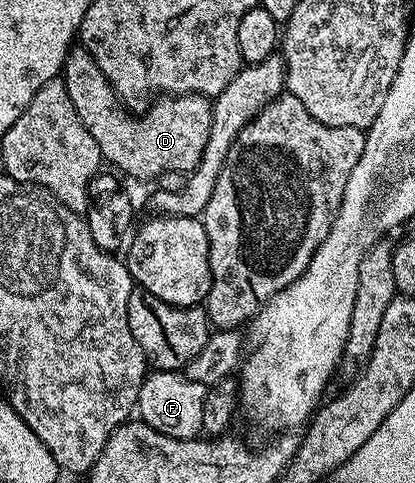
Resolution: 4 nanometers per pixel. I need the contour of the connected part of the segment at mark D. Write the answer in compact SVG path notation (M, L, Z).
M81 43L72 44L68 49L61 79L65 83L65 91L69 91L69 99L73 99L73 111L77 111L77 119L81 119L81 123L85 123L85 131L89 131L93 139L97 139L97 147L103 152L103 161L112 161L120 174L128 173L131 177L140 177L141 180L147 181L150 177L151 180L157 179L165 171L190 174L198 167L211 134L212 102L208 98L200 93L163 95L144 113L132 115L121 104L119 96L97 67L97 59L93 59L93 55L89 55L89 51Z

